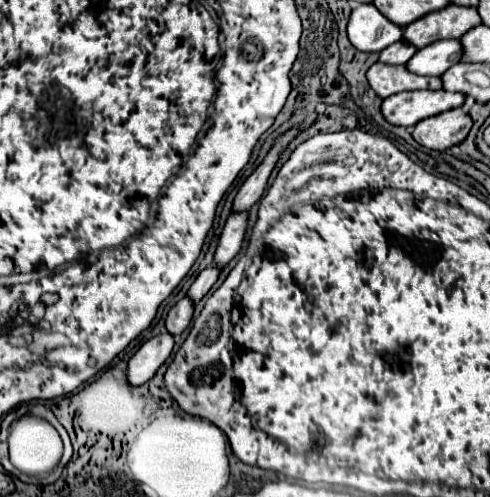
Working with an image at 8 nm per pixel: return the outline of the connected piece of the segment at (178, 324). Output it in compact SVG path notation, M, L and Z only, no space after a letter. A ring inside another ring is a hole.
M183 297L167 315L167 331L171 335L179 335L183 333L189 323L191 323L191 317L193 317L193 311L195 311L195 303L191 297Z

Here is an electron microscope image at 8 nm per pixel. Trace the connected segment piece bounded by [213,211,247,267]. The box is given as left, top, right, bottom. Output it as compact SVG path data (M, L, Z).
M247 211L231 213L223 227L223 233L219 237L219 245L217 245L215 259L213 259L215 265L225 267L239 253L239 249L243 245L245 231L247 231Z

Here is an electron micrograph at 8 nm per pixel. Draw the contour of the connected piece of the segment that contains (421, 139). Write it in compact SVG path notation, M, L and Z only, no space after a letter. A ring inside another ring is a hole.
M451 109L419 121L415 125L413 139L427 149L445 151L453 145L463 143L471 127L473 119L463 109Z

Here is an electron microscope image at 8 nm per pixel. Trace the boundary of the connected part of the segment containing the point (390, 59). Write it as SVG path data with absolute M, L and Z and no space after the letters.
M397 41L391 47L381 51L379 61L391 63L391 65L399 65L399 63L407 63L413 57L413 53L417 53L417 49L413 45L409 45L407 41Z

